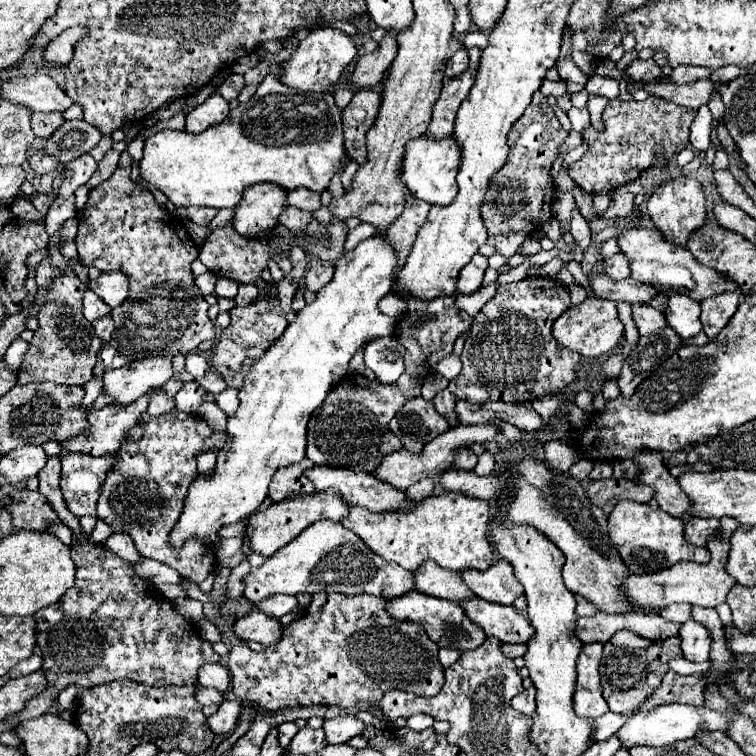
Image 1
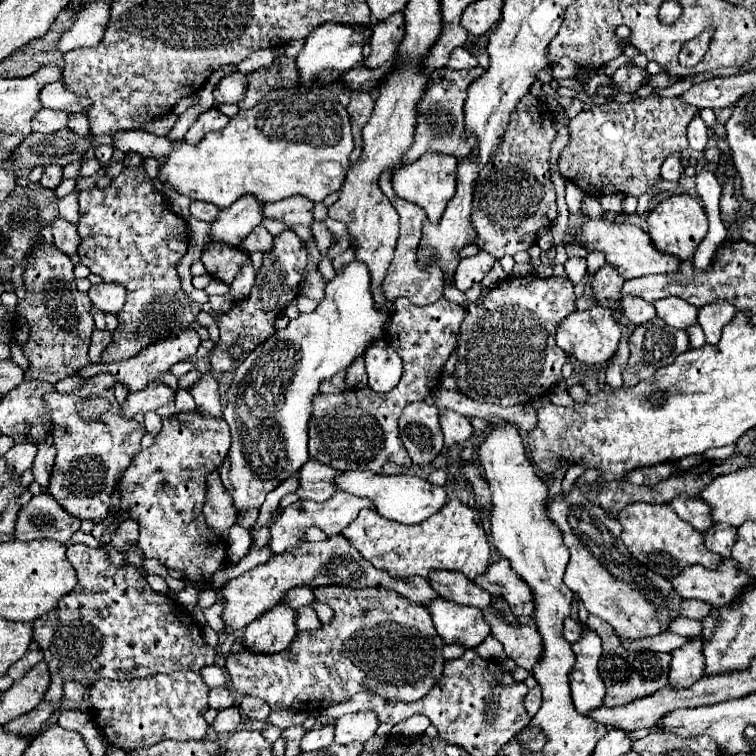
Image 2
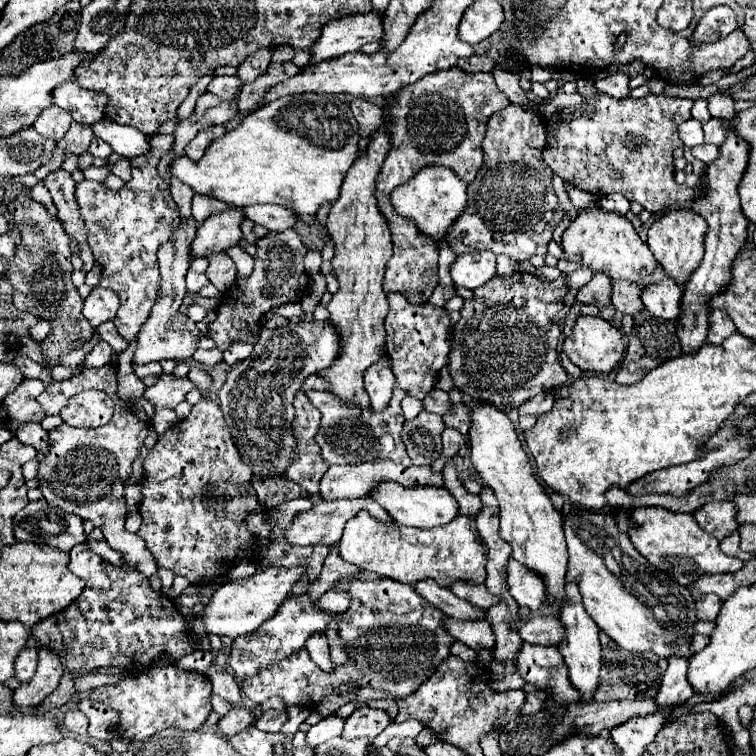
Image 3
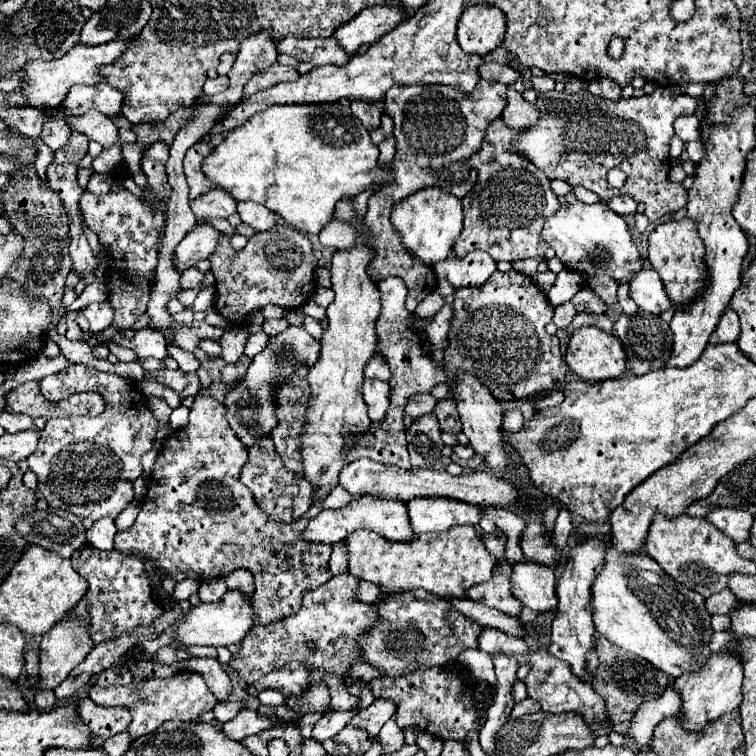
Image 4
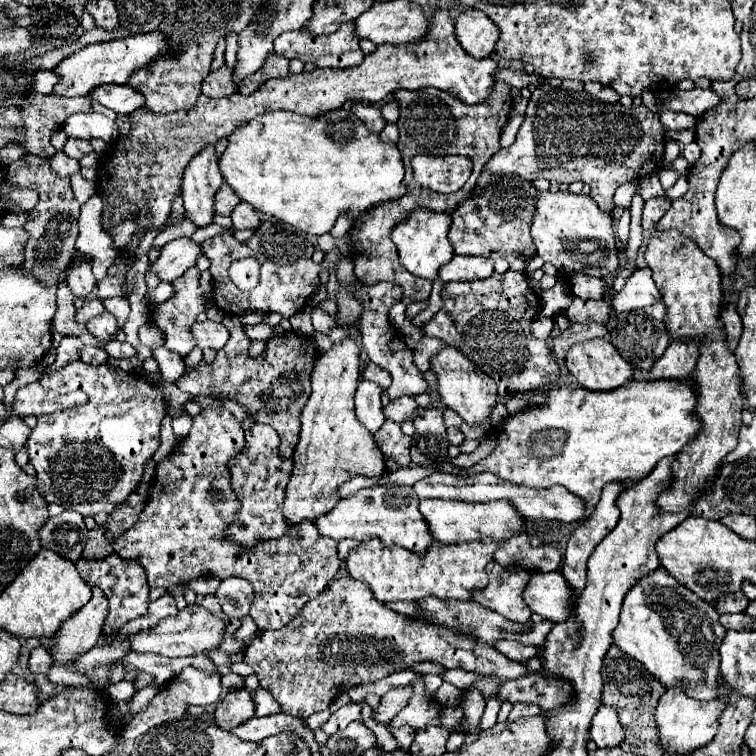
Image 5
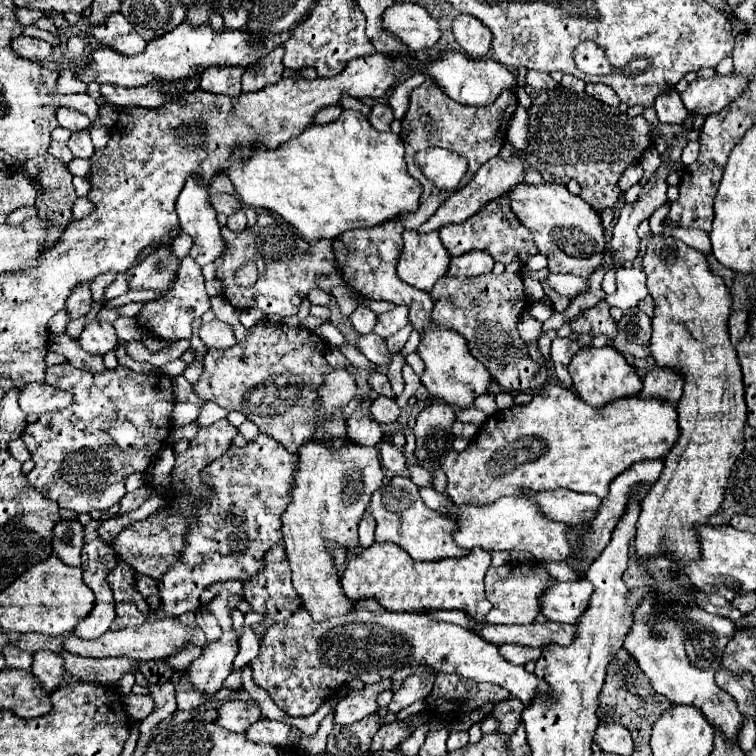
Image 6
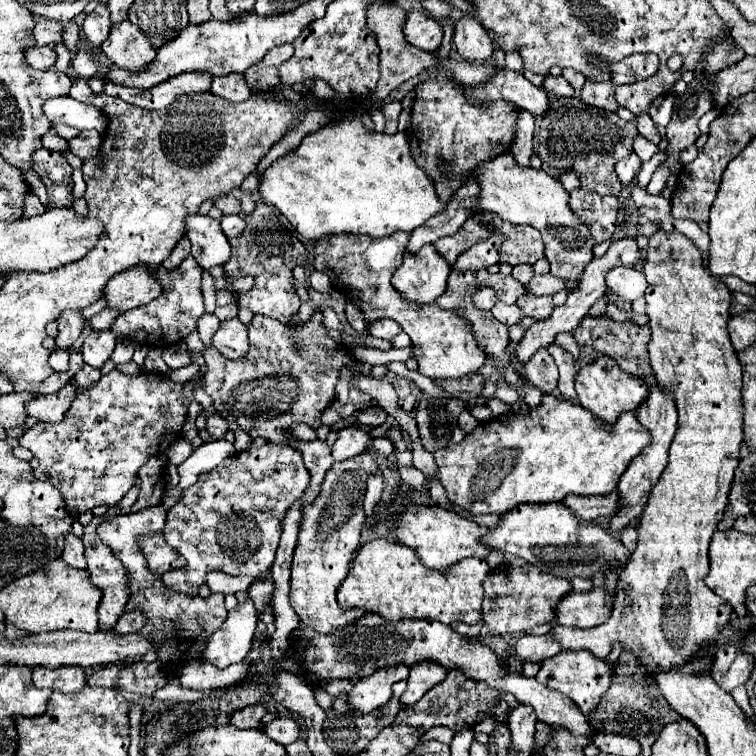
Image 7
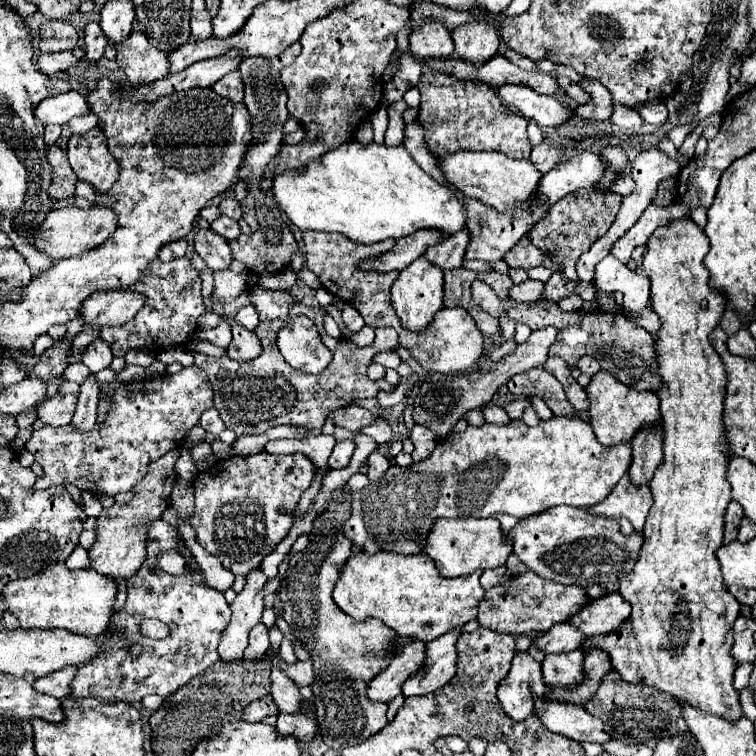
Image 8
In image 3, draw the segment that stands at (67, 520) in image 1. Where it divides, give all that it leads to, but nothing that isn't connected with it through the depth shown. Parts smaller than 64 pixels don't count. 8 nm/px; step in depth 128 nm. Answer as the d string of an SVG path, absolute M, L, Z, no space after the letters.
M38 422L20 426L16 430L16 438L22 440L24 444L32 444L38 450L38 458L40 460L48 454L48 434L46 434L46 430Z

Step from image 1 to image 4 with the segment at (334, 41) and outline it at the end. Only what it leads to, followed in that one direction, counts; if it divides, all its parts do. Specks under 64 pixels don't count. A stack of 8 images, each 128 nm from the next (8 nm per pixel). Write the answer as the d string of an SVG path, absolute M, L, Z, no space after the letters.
M378 4L364 8L364 12L354 16L348 24L342 24L336 30L336 38L348 54L356 54L362 44L376 44L402 20L408 20L408 12L394 4Z

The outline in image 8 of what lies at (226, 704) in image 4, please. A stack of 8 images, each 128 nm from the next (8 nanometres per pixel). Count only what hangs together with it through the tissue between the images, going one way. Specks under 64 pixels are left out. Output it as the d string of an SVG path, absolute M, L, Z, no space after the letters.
M264 696L264 698L258 698L254 702L250 702L246 708L244 708L244 714L242 714L242 720L246 722L260 722L264 716L270 716L270 714L278 714L278 706L274 704L272 696Z

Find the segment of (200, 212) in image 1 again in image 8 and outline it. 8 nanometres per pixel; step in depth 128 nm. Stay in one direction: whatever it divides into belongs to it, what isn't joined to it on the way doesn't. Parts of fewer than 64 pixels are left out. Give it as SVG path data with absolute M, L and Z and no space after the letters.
M224 198L218 208L220 208L222 214L226 214L226 216L230 216L234 220L240 220L242 218L242 210L240 210L240 204L238 204L236 198Z

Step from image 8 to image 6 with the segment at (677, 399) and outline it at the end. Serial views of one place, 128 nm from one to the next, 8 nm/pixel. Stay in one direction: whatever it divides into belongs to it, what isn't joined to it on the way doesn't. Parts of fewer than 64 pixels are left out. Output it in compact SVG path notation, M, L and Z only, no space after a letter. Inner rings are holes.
M652 236L642 266L648 276L648 292L654 298L652 356L656 366L682 374L684 394L676 406L680 436L664 458L662 476L642 500L634 540L636 556L626 568L624 582L628 588L648 586L666 606L676 602L696 606L692 592L698 588L686 578L682 568L690 560L700 560L696 526L708 524L708 516L720 510L732 464L744 450L744 386L736 350L728 336L732 298L724 280L708 270L706 256L672 236ZM648 556L670 558L676 578L656 582L648 572L648 564L640 562ZM480 622L480 630L476 630L484 640L500 646L506 642L524 644L524 646L548 646L572 644L576 636L576 628L572 624L560 622L544 622L544 624L528 624L528 626L494 626L488 622Z

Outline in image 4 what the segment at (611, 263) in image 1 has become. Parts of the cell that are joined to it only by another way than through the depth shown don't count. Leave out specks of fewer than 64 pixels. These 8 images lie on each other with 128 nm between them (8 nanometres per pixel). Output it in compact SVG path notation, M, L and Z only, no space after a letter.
M582 288L574 298L572 298L572 304L578 312L592 312L592 314L604 314L606 312L606 306L600 302L600 298L590 292L588 288Z

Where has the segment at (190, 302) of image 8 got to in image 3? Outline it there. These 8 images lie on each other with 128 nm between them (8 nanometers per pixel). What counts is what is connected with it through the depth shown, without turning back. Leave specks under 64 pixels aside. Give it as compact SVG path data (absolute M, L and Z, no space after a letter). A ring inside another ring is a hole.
M190 270L186 276L186 284L188 284L188 290L198 292L200 288L204 288L208 284L208 278L206 278L206 274L198 274L198 272ZM192 366L192 368L190 368L188 378L196 384L196 388L198 388L200 392L208 392L208 388L212 386L212 378L210 378L202 368L198 368L198 366Z

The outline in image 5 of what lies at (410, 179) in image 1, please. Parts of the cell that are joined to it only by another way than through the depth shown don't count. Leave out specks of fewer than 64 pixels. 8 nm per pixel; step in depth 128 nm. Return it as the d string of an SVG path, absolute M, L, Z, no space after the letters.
M414 210L410 214L410 218L406 218L404 222L400 222L394 230L392 230L392 242L396 244L398 248L398 256L400 256L400 262L402 266L418 276L418 278L424 278L424 280L430 280L434 282L438 278L438 268L448 264L454 256L454 250L450 246L450 240L448 240L448 228L450 228L450 214L442 212L442 214L436 214L436 212L430 212L430 210Z

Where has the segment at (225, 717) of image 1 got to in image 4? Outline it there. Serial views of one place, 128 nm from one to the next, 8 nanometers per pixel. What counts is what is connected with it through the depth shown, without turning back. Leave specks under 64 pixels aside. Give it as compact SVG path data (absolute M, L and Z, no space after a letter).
M244 708L234 720L226 722L222 726L224 734L230 738L230 740L244 740L252 734L260 734L268 728L274 728L278 722L274 722L270 716L262 716L258 714L256 710L248 710Z

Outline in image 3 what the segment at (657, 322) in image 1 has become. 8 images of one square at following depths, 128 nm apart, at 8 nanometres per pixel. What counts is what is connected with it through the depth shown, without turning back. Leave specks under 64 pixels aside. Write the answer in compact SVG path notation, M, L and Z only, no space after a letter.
M612 280L612 304L622 314L640 314L644 304L640 300L640 288L626 280Z

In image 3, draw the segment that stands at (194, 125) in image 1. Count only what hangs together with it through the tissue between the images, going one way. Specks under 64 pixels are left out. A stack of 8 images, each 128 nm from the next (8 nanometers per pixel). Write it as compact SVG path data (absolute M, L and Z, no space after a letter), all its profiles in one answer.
M212 126L212 128L206 128L206 130L198 132L198 136L194 140L190 140L190 144L188 144L188 148L186 148L184 154L190 160L200 160L204 156L206 148L212 144L212 140L224 136L224 132L226 132L224 126Z

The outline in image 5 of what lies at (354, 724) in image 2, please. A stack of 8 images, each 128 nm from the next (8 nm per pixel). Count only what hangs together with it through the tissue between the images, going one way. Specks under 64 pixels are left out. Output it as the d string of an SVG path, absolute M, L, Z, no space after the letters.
M408 686L386 692L380 698L380 706L374 710L374 720L378 720L380 724L386 724L388 720L392 720L404 708L404 704L408 704L410 694L412 694L412 688L408 688Z

